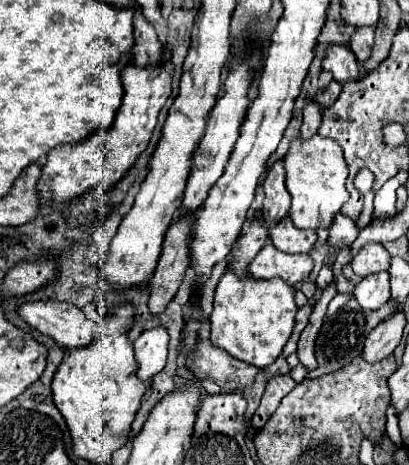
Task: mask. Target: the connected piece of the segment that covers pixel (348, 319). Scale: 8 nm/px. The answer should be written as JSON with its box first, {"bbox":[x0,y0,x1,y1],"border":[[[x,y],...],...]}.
{"bbox":[309,299,393,377],"border":[[[355,299],[347,301],[335,315],[327,317],[319,335],[317,335],[317,341],[315,341],[315,357],[319,361],[319,367],[315,371],[309,373],[309,377],[319,377],[319,375],[325,375],[325,373],[331,373],[335,369],[341,369],[345,367],[349,361],[353,361],[355,357],[361,355],[363,351],[363,343],[365,343],[365,337],[367,333],[379,325],[379,321],[387,319],[391,313],[393,313],[393,303],[385,303],[381,309],[377,311],[365,311],[357,305]]]}

